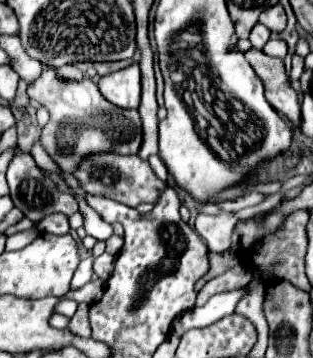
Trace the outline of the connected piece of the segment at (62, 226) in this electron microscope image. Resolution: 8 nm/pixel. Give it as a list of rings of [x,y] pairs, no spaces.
[[[55,212],[55,214],[49,214],[45,216],[39,226],[37,226],[41,232],[49,232],[49,234],[69,234],[71,226],[69,226],[69,218],[61,212]]]

